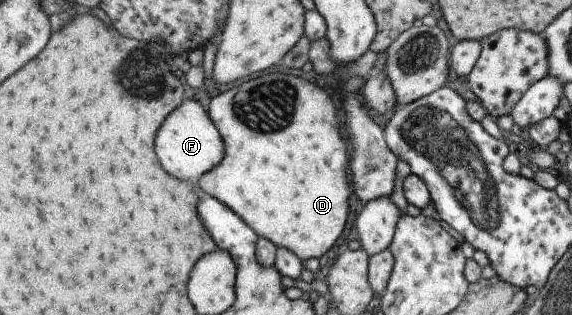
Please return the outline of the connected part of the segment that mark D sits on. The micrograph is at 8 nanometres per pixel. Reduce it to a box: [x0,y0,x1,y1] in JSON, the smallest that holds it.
[197,73,351,261]

